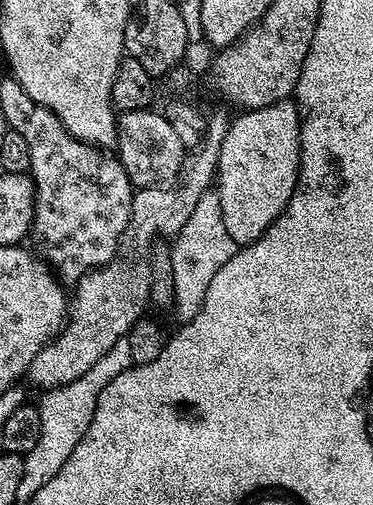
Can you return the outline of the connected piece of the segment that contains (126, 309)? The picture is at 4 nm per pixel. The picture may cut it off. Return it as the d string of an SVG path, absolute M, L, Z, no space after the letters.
M223 113L210 115L205 125L204 140L186 155L177 179L164 187L138 188L134 191L131 218L127 222L127 230L123 230L116 256L76 282L67 304L64 328L50 344L41 347L39 354L35 354L27 371L27 380L35 387L48 390L75 382L75 378L87 374L87 370L91 370L91 366L95 366L95 362L99 362L99 358L103 358L115 342L126 339L131 326L146 315L145 308L150 307L151 250L159 238L178 236L183 226L187 226L187 218L191 218L195 202L199 202L201 195L214 187L219 150L229 125L230 121L225 120Z

